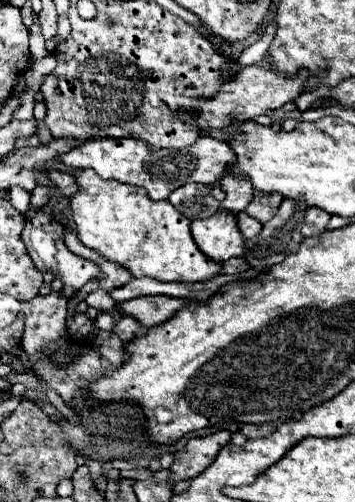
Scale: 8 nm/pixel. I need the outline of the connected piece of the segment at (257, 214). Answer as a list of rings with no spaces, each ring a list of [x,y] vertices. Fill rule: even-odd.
[[[253,193],[253,199],[247,205],[245,213],[255,217],[257,221],[265,223],[265,221],[269,221],[277,213],[281,201],[283,201],[283,197],[279,197],[277,193],[273,193],[273,197],[267,197],[267,193]]]

